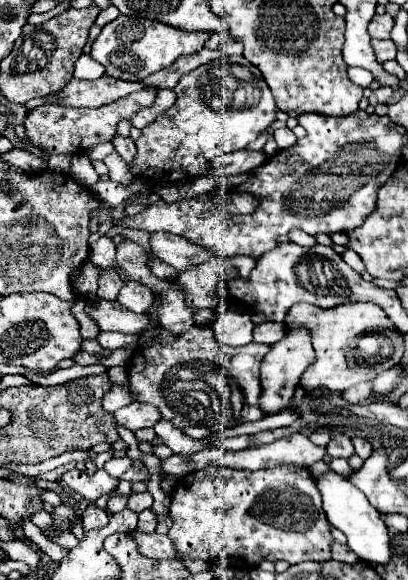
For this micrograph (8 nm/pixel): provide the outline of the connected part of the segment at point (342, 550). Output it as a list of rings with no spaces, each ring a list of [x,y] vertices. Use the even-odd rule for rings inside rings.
[[[333,542],[333,560],[339,560],[339,562],[347,562],[347,564],[357,564],[359,562],[359,556],[355,556],[355,552],[351,552],[351,548],[339,544],[339,542]]]

